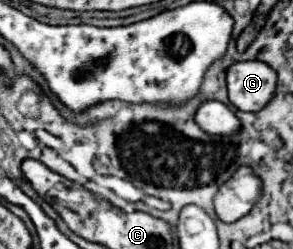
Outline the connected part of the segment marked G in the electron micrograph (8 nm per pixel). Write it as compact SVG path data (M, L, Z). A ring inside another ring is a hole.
M237 61L227 69L229 101L239 111L261 111L275 95L277 75L261 61Z

